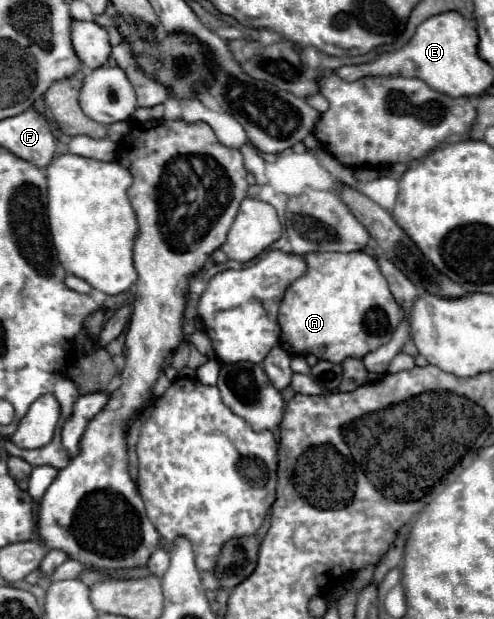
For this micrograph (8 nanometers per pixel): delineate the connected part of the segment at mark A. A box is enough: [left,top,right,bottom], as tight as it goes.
[278,252,400,362]

